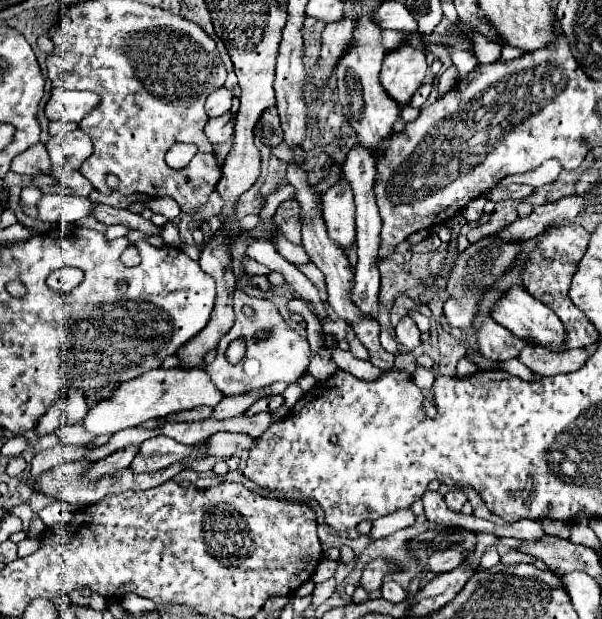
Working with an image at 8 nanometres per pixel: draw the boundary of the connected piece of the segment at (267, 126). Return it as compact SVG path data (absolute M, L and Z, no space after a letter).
M275 106L267 108L261 114L253 132L255 132L255 138L259 138L267 146L277 146L283 142L283 130L281 130L281 122L279 122L279 114Z

